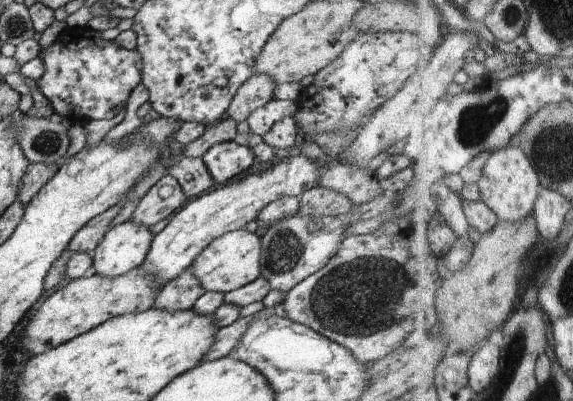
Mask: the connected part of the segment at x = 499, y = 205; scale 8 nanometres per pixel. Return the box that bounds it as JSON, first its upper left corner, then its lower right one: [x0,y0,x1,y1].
[480,147,546,222]

